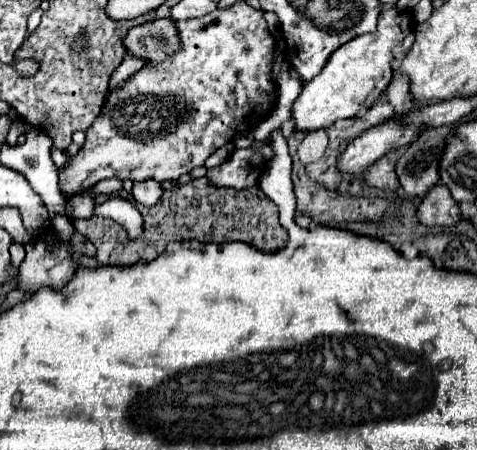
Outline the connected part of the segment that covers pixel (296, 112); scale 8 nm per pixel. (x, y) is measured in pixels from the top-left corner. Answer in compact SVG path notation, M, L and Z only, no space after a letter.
M398 7L382 9L378 15L378 25L372 33L364 33L344 43L344 47L338 47L330 55L324 71L316 79L304 83L304 89L292 109L296 129L298 131L326 129L334 121L356 117L362 111L366 111L372 103L376 103L376 99L392 79L392 61L394 61L392 47L402 43L404 37L412 31L414 31L414 17L410 11L402 11Z

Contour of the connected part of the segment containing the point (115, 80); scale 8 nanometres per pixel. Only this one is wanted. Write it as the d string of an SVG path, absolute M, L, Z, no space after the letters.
M126 51L122 65L112 73L112 83L110 83L110 87L116 87L116 85L124 83L130 75L134 75L136 71L140 71L140 67L142 67L142 65L144 65L144 57L134 55L134 53Z

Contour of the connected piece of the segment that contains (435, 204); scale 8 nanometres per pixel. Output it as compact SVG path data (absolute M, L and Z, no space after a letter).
M438 183L422 199L418 207L418 221L424 227L452 227L458 221L458 203L452 199L450 191Z

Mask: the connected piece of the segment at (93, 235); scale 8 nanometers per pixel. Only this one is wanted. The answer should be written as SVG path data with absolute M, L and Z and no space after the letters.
M206 177L188 181L186 185L178 187L176 191L164 191L160 201L152 207L136 207L142 217L144 217L144 231L140 237L130 239L122 225L118 225L112 219L106 217L90 217L90 219L76 219L74 229L82 233L90 243L96 247L96 261L100 265L134 265L138 261L154 261L170 241L190 241L196 239L200 243L232 243L232 241L242 241L248 243L260 251L278 251L286 245L288 233L282 229L278 223L278 209L276 205L264 195L260 187L248 187L248 189L228 189L228 187L212 187L208 185Z

